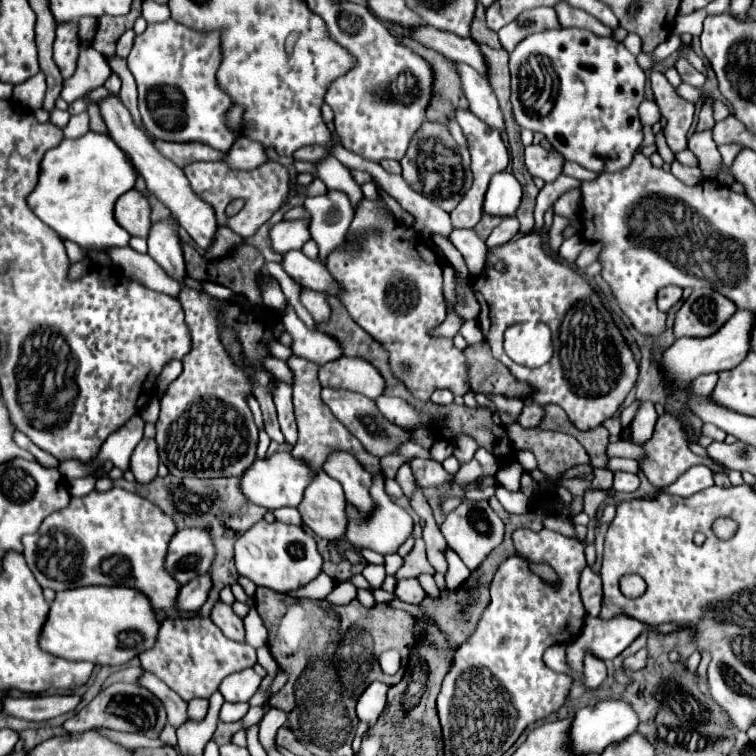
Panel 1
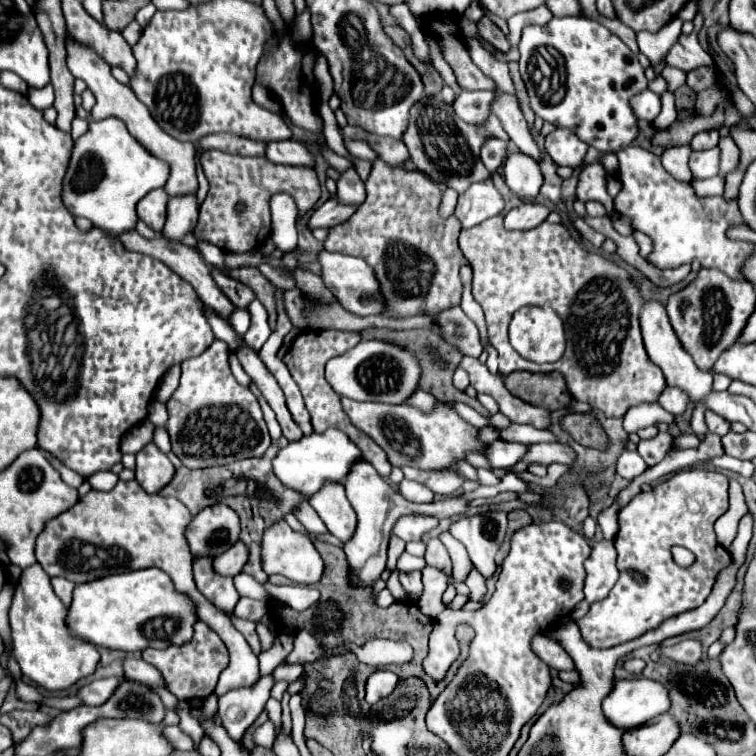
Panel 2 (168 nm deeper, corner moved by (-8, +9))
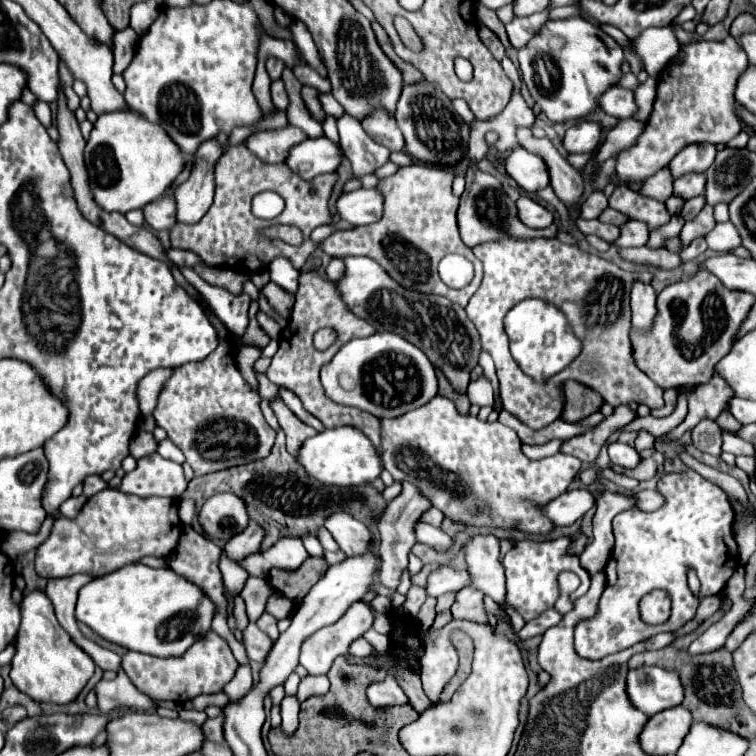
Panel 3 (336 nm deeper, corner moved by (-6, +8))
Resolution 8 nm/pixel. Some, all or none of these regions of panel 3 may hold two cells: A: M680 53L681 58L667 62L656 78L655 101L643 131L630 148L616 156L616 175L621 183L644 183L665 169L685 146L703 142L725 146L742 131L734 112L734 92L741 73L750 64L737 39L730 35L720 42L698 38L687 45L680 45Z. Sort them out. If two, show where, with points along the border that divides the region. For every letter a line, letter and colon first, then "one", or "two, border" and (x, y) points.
A: one

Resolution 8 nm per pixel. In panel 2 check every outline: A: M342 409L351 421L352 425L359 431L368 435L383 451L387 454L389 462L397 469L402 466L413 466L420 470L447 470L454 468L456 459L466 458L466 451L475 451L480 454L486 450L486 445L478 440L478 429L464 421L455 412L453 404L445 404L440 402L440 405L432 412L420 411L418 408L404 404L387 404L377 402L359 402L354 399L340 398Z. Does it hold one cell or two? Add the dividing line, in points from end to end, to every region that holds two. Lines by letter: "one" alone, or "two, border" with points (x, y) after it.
A: one

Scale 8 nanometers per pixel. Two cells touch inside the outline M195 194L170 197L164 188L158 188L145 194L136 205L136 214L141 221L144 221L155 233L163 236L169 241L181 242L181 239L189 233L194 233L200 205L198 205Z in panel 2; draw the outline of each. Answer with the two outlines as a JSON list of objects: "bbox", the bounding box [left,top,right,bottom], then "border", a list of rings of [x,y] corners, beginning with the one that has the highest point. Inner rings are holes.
[{"bbox":[136,188,170,235],"border":[[[158,188],[145,194],[136,205],[136,214],[155,233],[161,235],[166,222],[166,207],[170,196],[164,188]]]},{"bbox":[161,194,200,242],"border":[[[195,194],[170,197],[161,236],[169,241],[181,242],[183,237],[194,233],[200,213],[197,202]]]}]

